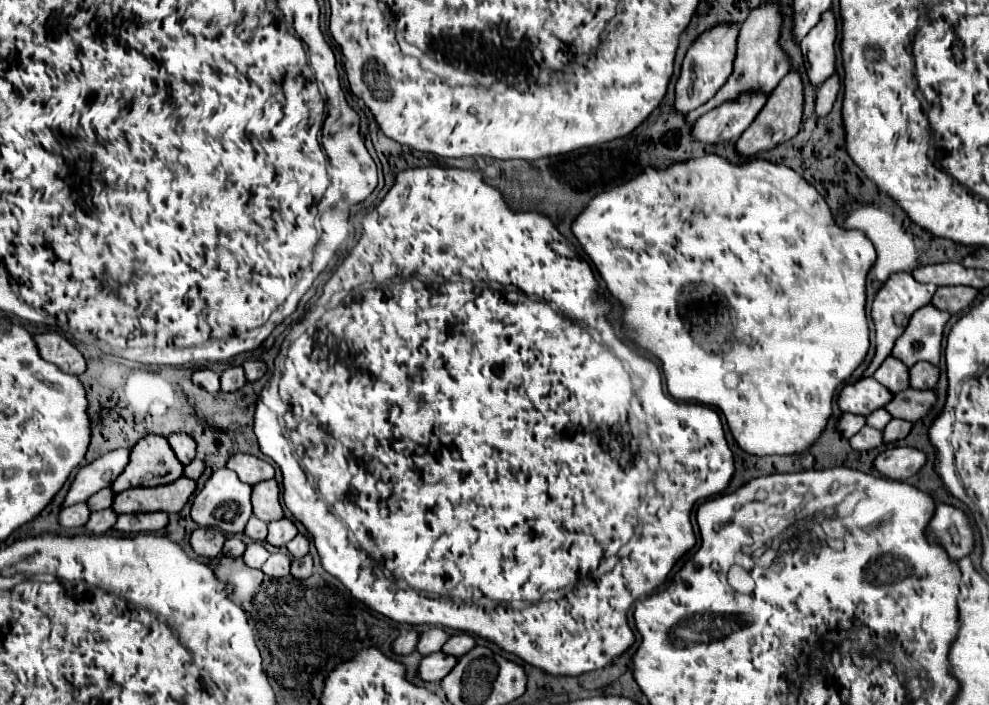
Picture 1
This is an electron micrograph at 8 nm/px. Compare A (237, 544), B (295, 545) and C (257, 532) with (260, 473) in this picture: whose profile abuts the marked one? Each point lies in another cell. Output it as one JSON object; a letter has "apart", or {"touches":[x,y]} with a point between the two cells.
{"A":"apart","B":"apart","C":"apart"}

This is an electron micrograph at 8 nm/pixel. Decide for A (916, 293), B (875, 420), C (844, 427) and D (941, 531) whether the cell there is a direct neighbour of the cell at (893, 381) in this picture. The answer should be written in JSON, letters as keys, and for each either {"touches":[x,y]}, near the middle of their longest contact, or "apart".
{"A":{"touches":[880,364]},"B":"apart","C":"apart","D":"apart"}

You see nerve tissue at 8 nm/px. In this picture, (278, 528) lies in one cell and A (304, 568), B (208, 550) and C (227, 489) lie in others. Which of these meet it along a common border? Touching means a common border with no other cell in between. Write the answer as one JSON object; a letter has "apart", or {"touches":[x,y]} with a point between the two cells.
{"A":"apart","B":"apart","C":"apart"}

